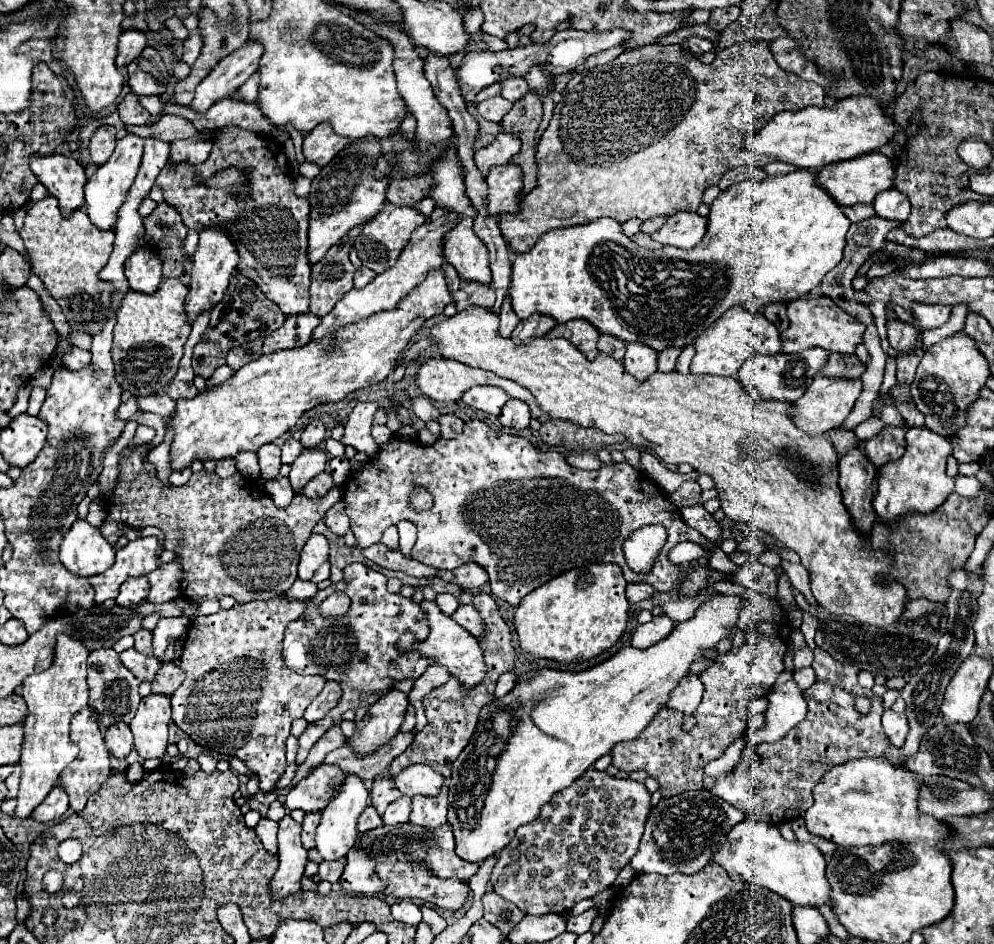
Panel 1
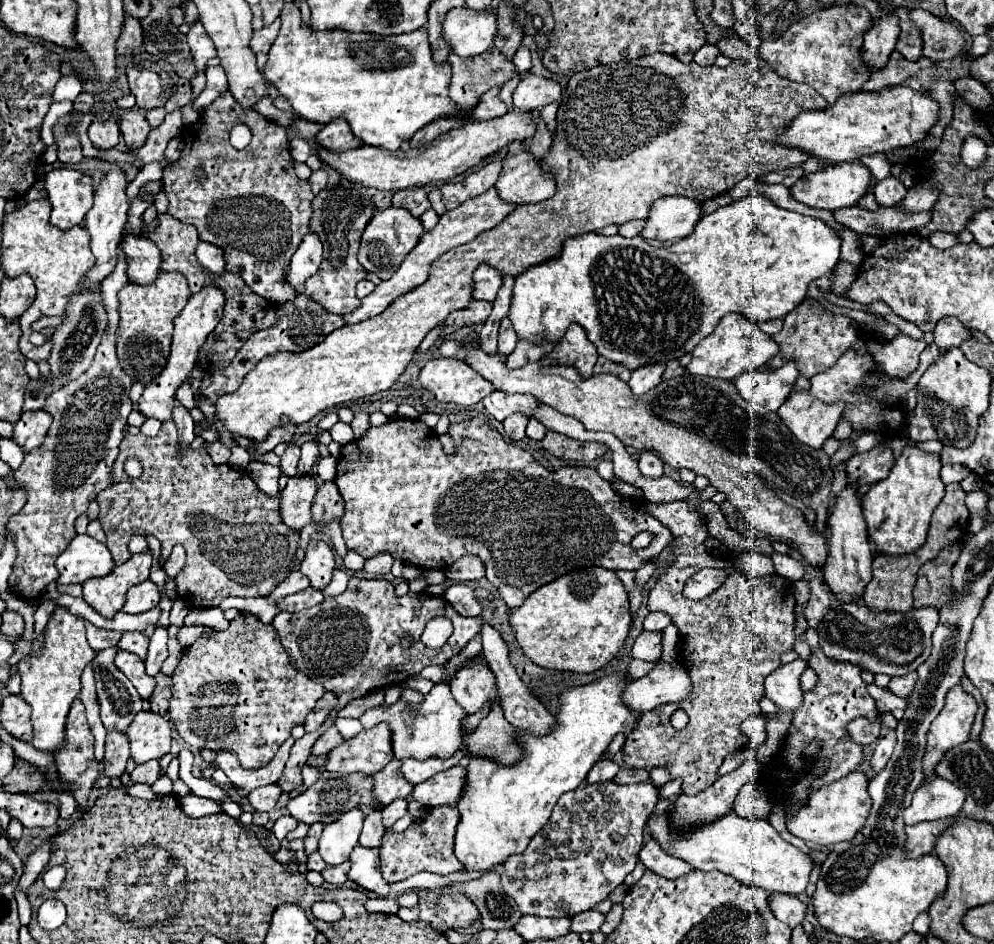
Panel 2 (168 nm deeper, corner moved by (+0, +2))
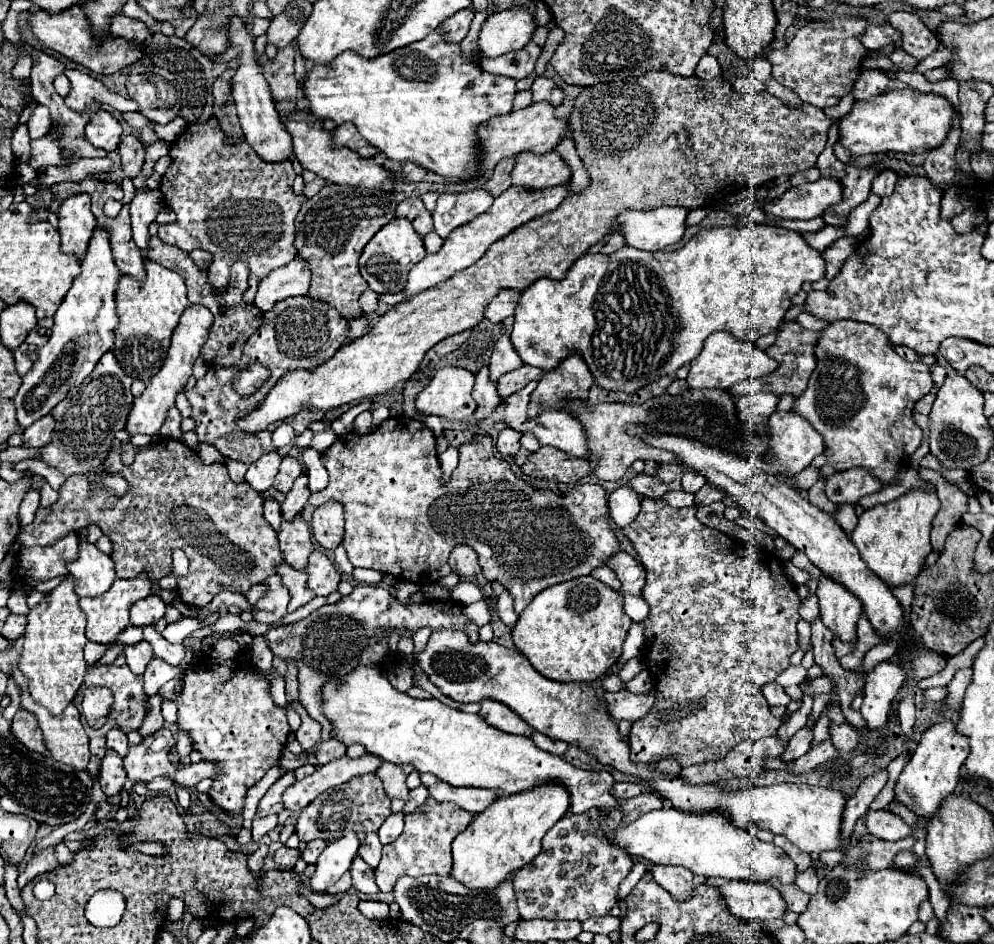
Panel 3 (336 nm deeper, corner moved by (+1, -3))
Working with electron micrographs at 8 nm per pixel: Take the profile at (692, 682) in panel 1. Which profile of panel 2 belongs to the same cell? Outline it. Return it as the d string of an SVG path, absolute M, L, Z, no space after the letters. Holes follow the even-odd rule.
M659 660L647 676L629 684L631 686L625 688L623 700L625 706L637 714L649 712L661 704L681 702L691 692L691 680L685 668L677 662L663 660Z

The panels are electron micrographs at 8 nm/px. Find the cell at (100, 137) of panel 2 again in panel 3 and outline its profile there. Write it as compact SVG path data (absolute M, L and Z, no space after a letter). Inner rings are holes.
M98 109L92 115L92 119L88 121L86 139L94 147L100 147L104 151L114 151L114 149L118 149L120 135L122 135L122 127L120 127L118 119L110 111Z

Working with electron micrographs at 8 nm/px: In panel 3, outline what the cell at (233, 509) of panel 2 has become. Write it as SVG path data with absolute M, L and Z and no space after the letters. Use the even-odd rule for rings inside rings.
M162 439L158 443L140 447L136 459L130 467L122 463L122 449L114 449L108 455L108 471L120 473L128 479L128 495L124 499L112 499L112 495L88 495L88 483L78 475L68 479L60 491L56 505L38 507L36 519L20 529L20 545L52 545L56 539L62 539L68 531L80 531L84 523L96 523L102 527L102 533L110 537L114 551L110 553L116 565L116 577L128 579L136 573L146 571L150 579L160 579L172 569L172 551L182 549L190 559L188 575L178 579L180 601L190 607L208 605L220 591L228 589L234 593L246 595L252 585L262 583L266 577L274 575L276 569L284 563L284 555L278 547L278 537L272 525L262 515L264 497L258 491L252 491L248 483L234 483L228 477L224 463L206 465L202 459L188 449L182 441Z

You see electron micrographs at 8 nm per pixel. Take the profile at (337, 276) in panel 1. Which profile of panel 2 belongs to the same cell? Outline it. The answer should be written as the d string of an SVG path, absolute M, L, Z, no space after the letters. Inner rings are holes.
M347 180L327 186L313 198L313 218L309 228L323 240L323 262L315 276L305 282L305 294L319 302L327 312L349 314L361 306L361 300L355 296L355 284L367 278L365 268L357 262L357 250L361 234L369 220L375 214L375 202L363 194L363 186Z

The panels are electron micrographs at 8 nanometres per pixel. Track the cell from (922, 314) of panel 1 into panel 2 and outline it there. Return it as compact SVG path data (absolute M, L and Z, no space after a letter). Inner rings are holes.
M943 318L935 328L935 344L941 352L959 348L959 344L969 338L971 338L971 332L965 326L961 326L957 318Z

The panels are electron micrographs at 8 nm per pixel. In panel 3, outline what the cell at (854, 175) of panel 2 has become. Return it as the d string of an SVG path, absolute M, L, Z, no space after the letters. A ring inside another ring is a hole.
M820 177L814 183L802 183L790 187L784 195L764 205L770 217L782 219L814 219L822 217L824 211L842 201L842 183L834 177Z

